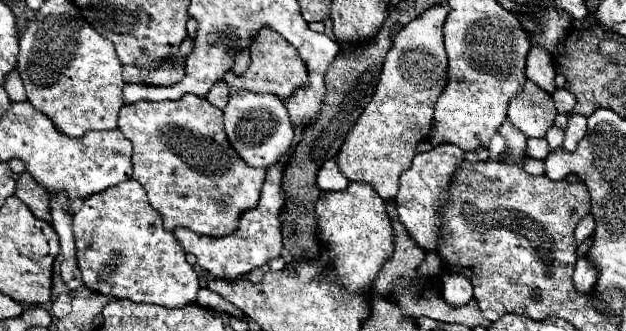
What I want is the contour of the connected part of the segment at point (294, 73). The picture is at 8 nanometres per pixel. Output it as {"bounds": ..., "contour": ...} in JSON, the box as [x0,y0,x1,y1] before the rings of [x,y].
{"bounds":[223,27,309,99],"contour":[[[265,27],[265,29],[257,31],[253,41],[251,41],[251,45],[249,45],[249,51],[251,51],[251,65],[249,65],[249,69],[241,77],[237,77],[233,73],[225,73],[223,75],[231,91],[249,89],[249,91],[255,91],[255,93],[273,93],[273,95],[277,95],[281,99],[287,99],[297,89],[309,85],[309,81],[307,81],[309,73],[307,73],[305,63],[301,61],[299,53],[293,49],[293,45],[289,45],[273,29]]]}

